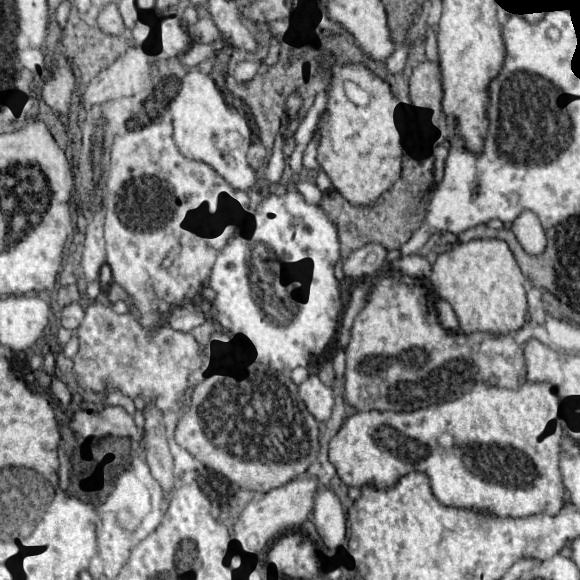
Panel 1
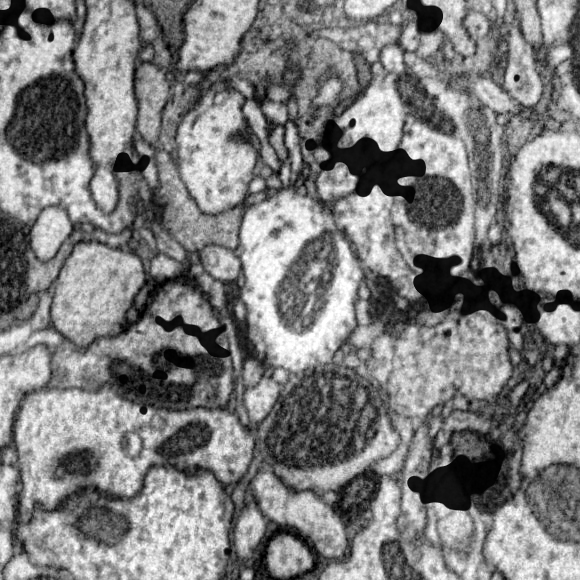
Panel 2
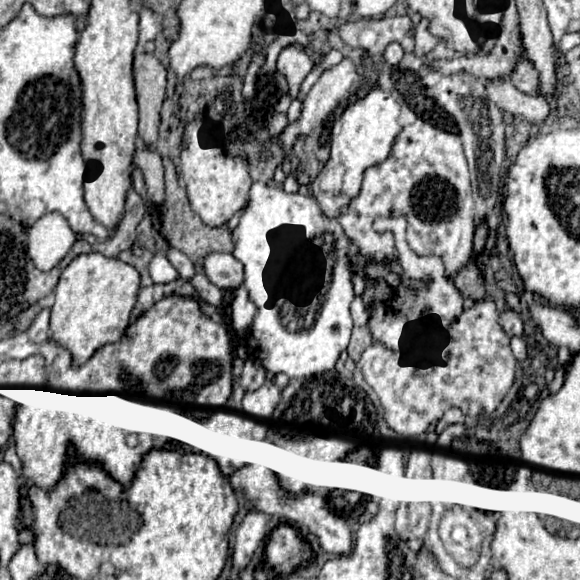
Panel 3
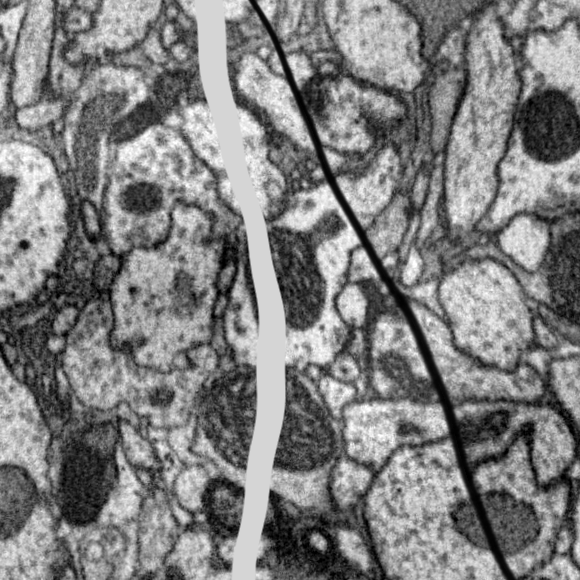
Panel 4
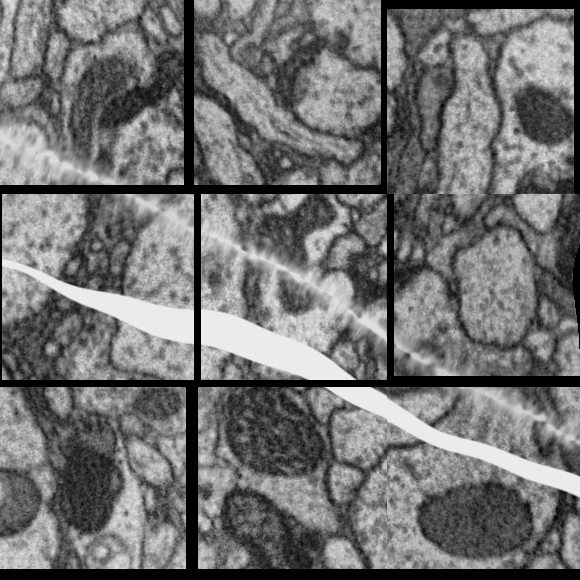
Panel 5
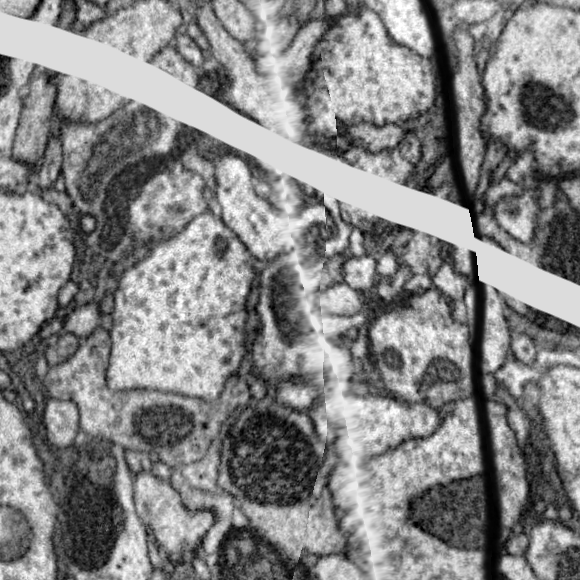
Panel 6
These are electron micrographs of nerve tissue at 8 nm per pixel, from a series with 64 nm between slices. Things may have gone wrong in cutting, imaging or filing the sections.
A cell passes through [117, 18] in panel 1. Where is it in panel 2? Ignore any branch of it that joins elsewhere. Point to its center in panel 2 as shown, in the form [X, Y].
[478, 26]

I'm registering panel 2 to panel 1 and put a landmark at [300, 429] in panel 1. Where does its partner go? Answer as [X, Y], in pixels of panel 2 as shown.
[279, 429]

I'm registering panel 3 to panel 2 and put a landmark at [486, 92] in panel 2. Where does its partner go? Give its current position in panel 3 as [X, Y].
[487, 86]

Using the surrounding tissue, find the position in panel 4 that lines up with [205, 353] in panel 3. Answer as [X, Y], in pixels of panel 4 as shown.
[394, 345]

